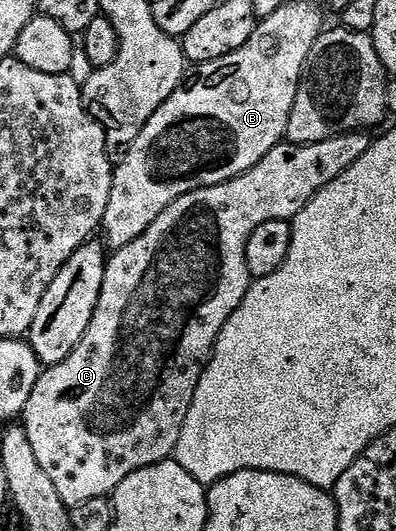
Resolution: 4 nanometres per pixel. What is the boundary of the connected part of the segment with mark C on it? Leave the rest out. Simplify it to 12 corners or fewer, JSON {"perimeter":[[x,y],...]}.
{"perimeter":[[282,141],[108,256],[23,416],[66,507],[176,452],[247,241],[363,153]]}

